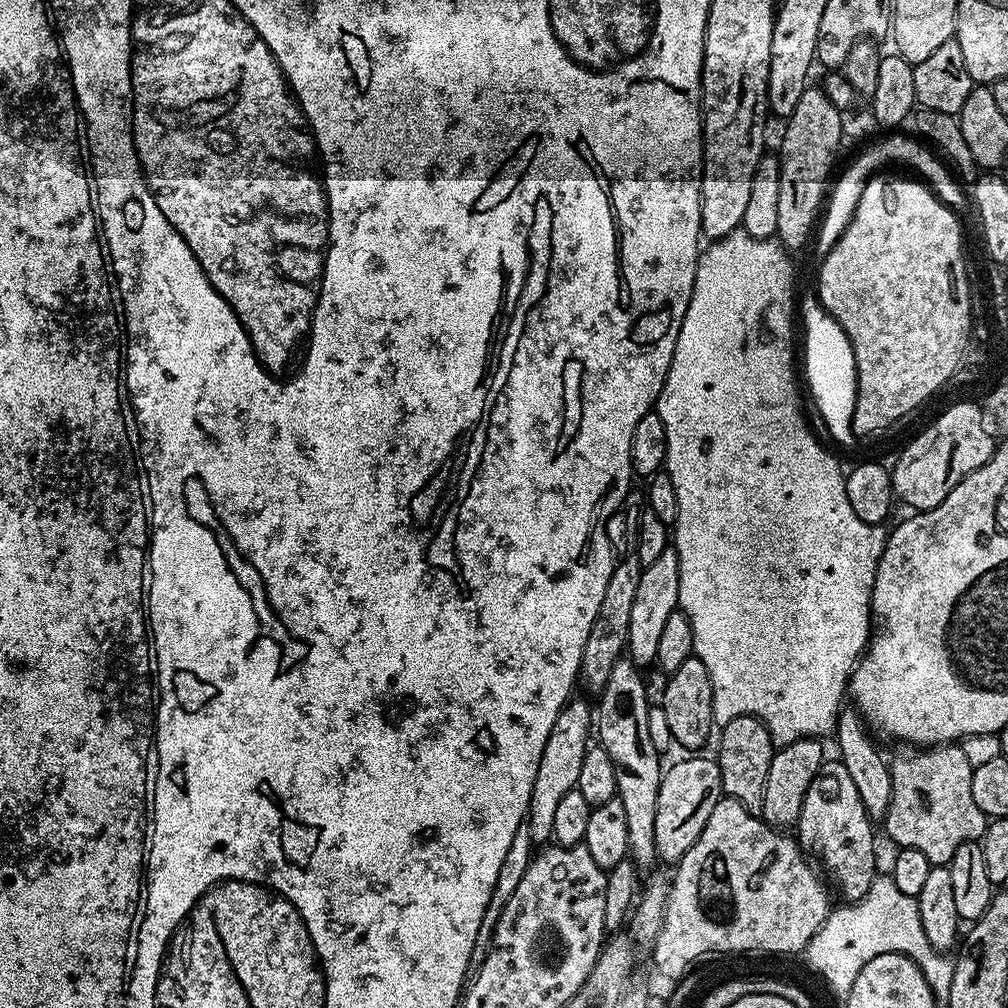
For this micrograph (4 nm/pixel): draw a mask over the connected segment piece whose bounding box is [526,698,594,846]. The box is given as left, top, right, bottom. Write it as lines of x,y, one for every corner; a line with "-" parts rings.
569,699
552,727
550,738
546,738
546,746
542,750
542,758
538,762
538,774
534,774
534,790
530,794
526,832
532,835
536,846
544,846
552,840
554,830
554,814
558,802
565,794
576,787
578,774
582,770
582,758
590,747
588,732
594,728
594,708
584,700

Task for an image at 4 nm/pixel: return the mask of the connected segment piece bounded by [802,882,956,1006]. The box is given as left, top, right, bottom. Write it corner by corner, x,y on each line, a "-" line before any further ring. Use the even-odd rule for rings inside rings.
877,883
862,899
845,903
845,908
833,907
826,922
822,922
822,926
804,947
803,959
808,959
809,966
828,983
834,995
846,998
850,994
850,986
854,986
854,978
858,978
866,962
878,958
878,954
897,952
909,956
919,966
936,996
937,1005
944,1006
950,998
955,959
948,952
940,952
930,946
926,930
922,930
916,898
902,894
898,886
884,884

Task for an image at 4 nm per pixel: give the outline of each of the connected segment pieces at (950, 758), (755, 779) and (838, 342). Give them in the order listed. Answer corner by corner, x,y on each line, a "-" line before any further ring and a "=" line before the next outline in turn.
959,743
937,744
927,750
904,750
901,756
891,757
892,781
894,790
890,794
890,810
884,815
882,827
888,831
890,839
900,848
922,850
934,866
947,866
954,858
958,846
971,840
979,841
988,829
989,817
978,810
974,802
974,790
971,789
973,766
966,758
=
739,716
723,725
720,732
720,756
718,763
722,774
723,795
736,800
753,814
763,813
766,798
766,778
770,774
770,762
774,741
766,726
757,716
=
817,297
802,304
804,320
804,370
814,404
831,436
848,446
854,441
852,431
853,410
856,405
856,359
852,343
845,330
829,313

